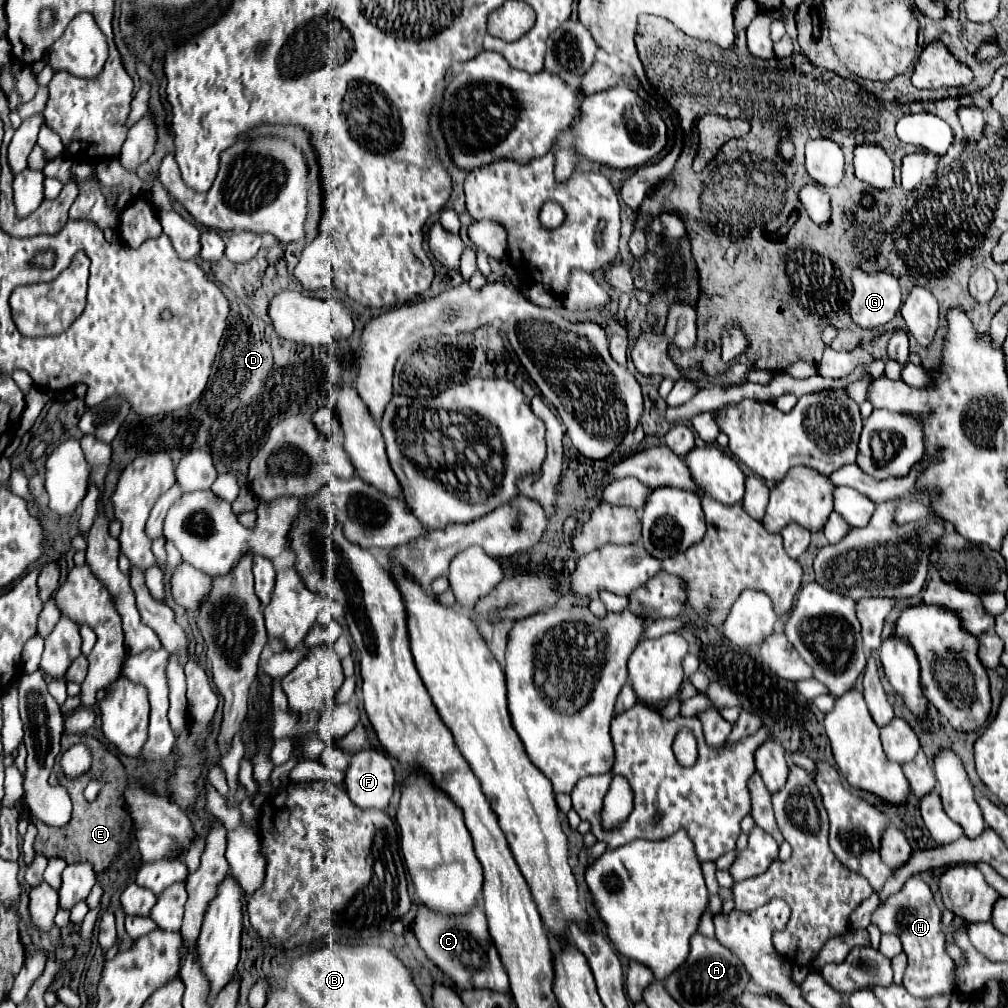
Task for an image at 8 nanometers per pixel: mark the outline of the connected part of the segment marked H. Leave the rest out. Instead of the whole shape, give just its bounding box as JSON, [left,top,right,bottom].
[871,877,953,999]

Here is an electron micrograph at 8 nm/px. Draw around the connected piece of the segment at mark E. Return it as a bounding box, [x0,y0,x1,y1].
[35,733,131,873]

